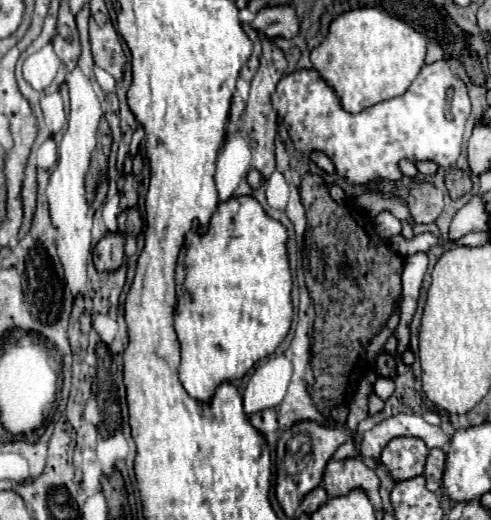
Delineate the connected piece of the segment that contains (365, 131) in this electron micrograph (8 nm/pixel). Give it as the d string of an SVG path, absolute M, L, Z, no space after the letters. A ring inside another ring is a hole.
M436 61L432 65L422 67L420 75L414 79L410 89L394 99L376 103L366 111L356 115L346 113L332 87L322 81L322 77L310 71L296 71L280 79L274 95L272 105L282 117L288 135L294 147L302 153L310 153L312 149L326 153L336 173L346 177L350 183L368 183L374 179L390 179L396 181L402 173L398 169L398 161L402 157L416 161L434 161L440 167L452 167L460 155L462 147L462 131L468 115L470 115L470 99L462 81L454 79L450 65L446 61ZM454 87L452 97L452 113L456 131L448 129L448 119L444 115L446 109L446 93Z

